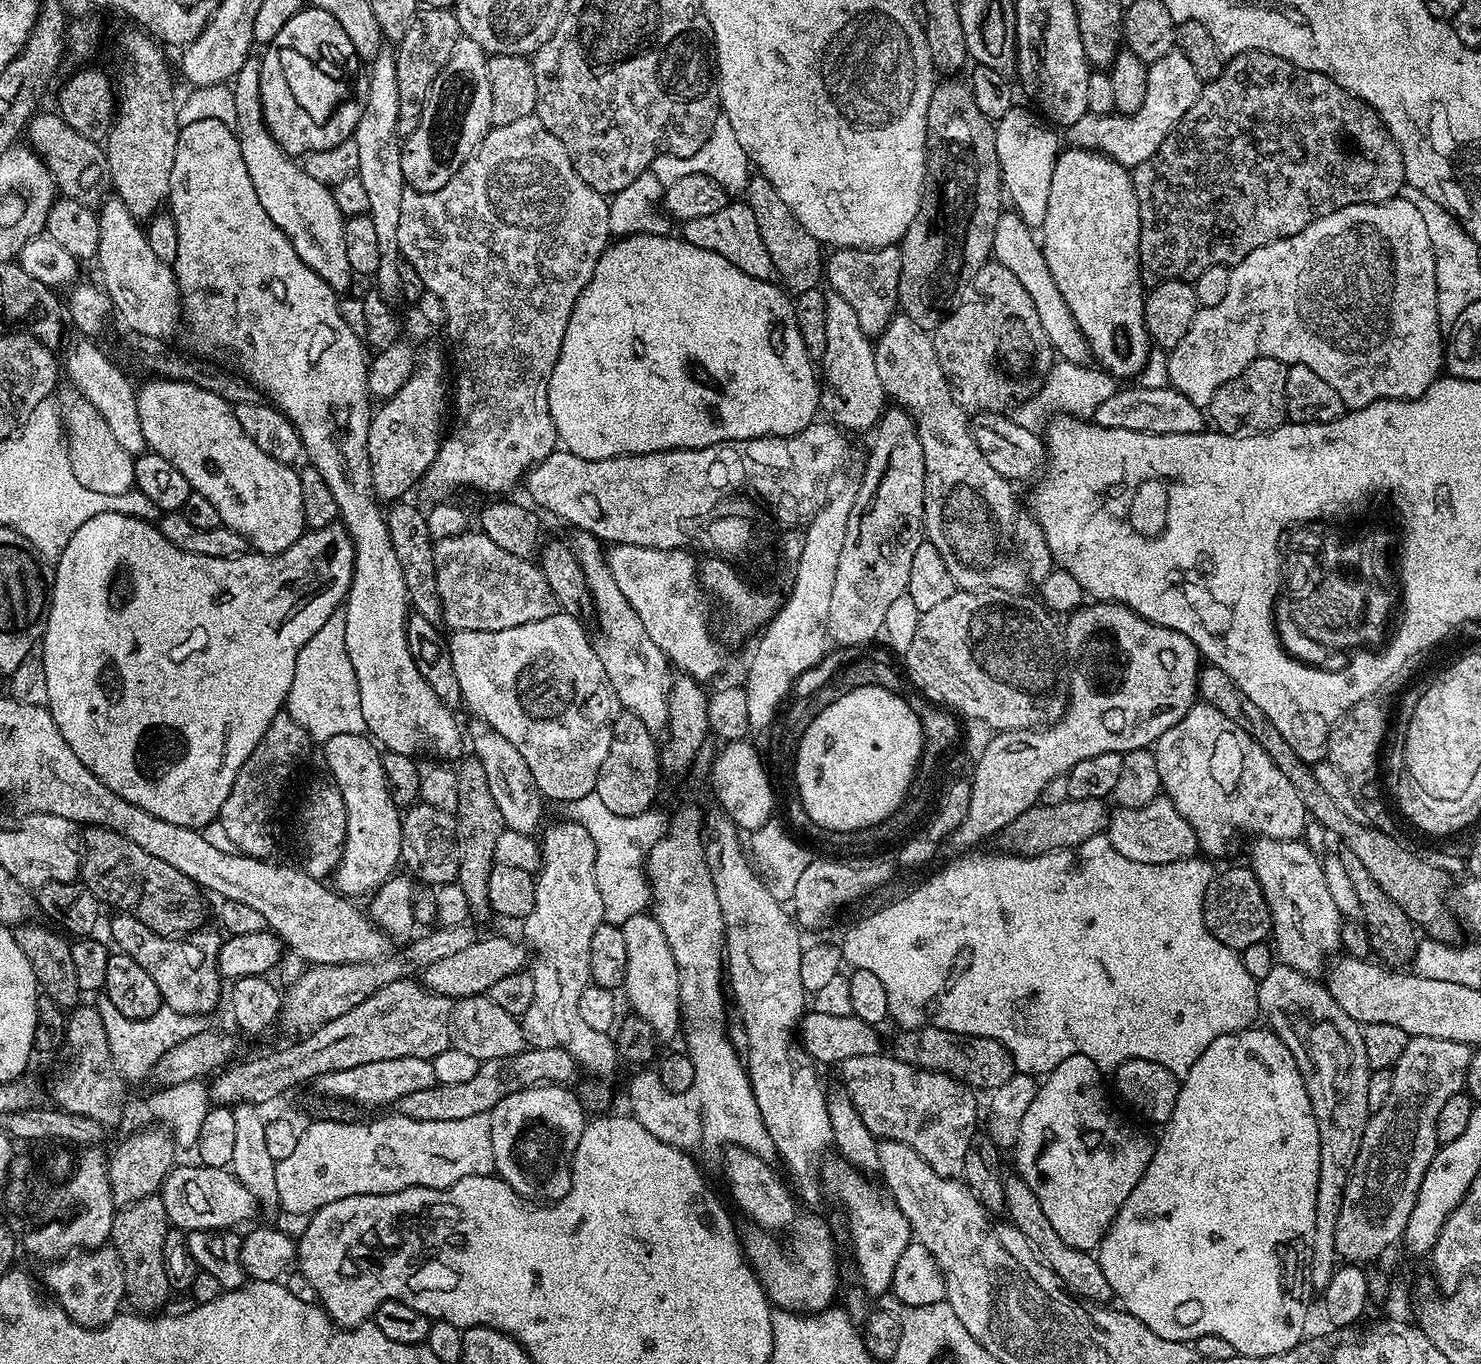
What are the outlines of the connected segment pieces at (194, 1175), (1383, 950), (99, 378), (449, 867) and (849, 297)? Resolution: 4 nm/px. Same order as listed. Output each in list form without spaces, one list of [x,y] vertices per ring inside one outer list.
[[[199,1163],[173,1167],[158,1195],[166,1206],[166,1214],[171,1227],[185,1233],[194,1230],[214,1230],[227,1232],[235,1229],[236,1224],[247,1223],[246,1186],[228,1168],[206,1168]]]
[[[1344,850],[1339,853],[1339,858],[1342,866],[1346,866],[1350,882],[1354,882],[1360,916],[1368,929],[1368,941],[1375,959],[1388,966],[1411,965],[1418,943],[1418,929],[1412,919],[1404,913],[1402,906],[1398,906],[1398,902],[1394,902],[1394,898],[1390,898],[1390,894],[1386,894],[1386,890],[1382,890],[1382,886],[1378,886],[1378,882],[1374,882],[1374,878],[1370,878],[1370,870],[1358,862],[1358,854]]]
[[[83,334],[73,335],[73,340],[67,341],[66,349],[68,353],[62,356],[62,368],[68,371],[71,387],[81,392],[102,414],[102,419],[106,421],[106,426],[110,426],[110,431],[114,433],[114,439],[122,445],[122,450],[126,450],[134,458],[145,451],[146,445],[142,434],[142,422],[138,422],[138,402],[136,401],[137,389],[132,388],[128,381],[128,376],[114,364],[110,357],[96,345],[95,339]]]
[[[423,802],[413,804],[403,813],[400,821],[400,858],[403,867],[408,867],[407,871],[417,881],[420,879],[421,885],[457,883],[460,875],[460,840],[456,834],[455,815]]]
[[[897,245],[885,248],[838,248],[826,260],[826,284],[838,293],[846,302],[850,302],[854,315],[858,318],[858,326],[870,338],[881,336],[886,326],[897,315],[900,299],[898,298],[898,282],[902,274],[902,258]]]

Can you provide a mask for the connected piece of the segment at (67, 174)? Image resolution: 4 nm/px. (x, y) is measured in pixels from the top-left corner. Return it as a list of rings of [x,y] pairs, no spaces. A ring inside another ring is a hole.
[[[37,111],[28,121],[26,140],[32,151],[37,152],[44,165],[52,171],[57,189],[67,199],[77,200],[89,206],[96,206],[105,199],[110,188],[108,159],[103,147],[97,141],[78,134],[55,111]],[[104,191],[106,193],[104,193]]]

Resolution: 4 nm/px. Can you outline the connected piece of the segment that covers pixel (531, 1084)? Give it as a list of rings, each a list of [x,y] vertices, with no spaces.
[[[525,1047],[523,1052],[483,1061],[474,1078],[454,1085],[435,1084],[415,1094],[406,1094],[406,1098],[396,1101],[394,1108],[399,1115],[414,1118],[422,1122],[458,1122],[458,1118],[474,1118],[491,1113],[502,1098],[518,1090],[535,1088],[538,1084],[571,1085],[578,1073],[576,1060],[561,1048]]]

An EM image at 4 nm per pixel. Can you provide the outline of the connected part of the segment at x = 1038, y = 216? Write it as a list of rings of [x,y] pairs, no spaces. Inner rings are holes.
[[[1013,106],[1001,120],[995,121],[994,127],[1003,191],[1007,199],[1008,196],[1012,199],[1011,207],[1026,222],[1026,226],[1040,230],[1044,227],[1046,206],[1050,202],[1050,178],[1054,178],[1054,166],[1062,151],[1062,140],[1060,144],[1055,127],[1045,123],[1035,111],[1032,112]]]

